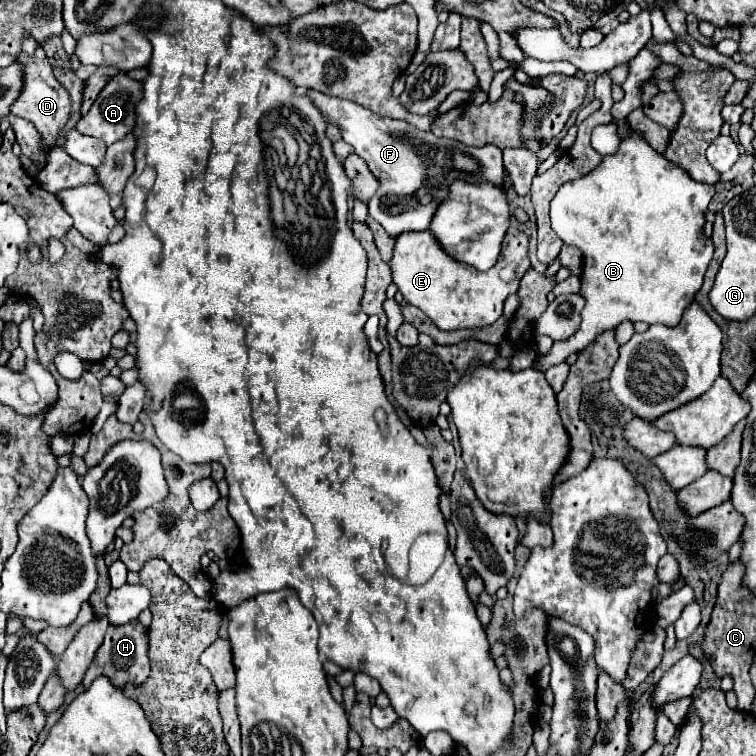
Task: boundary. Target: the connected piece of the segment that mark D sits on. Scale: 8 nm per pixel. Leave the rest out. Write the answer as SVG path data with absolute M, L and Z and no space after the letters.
M24 51L18 53L16 61L22 65L22 89L20 89L20 95L18 99L14 101L14 105L10 107L10 113L30 121L38 133L40 133L40 139L48 146L56 143L56 137L58 137L58 131L66 125L68 121L68 115L70 115L70 95L68 91L54 79L52 75L52 67L46 59L38 59L36 55L28 55Z

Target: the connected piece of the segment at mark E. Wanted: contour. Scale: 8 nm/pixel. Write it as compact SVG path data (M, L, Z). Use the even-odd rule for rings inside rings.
M514 227L514 235L506 235L504 239L504 251L500 253L498 263L488 273L480 273L474 267L448 259L448 255L444 255L444 251L436 247L436 241L432 239L432 235L428 235L428 231L404 233L396 237L390 267L392 281L398 285L398 291L402 293L404 301L424 311L428 319L442 331L486 327L502 315L506 297L518 291L520 279L530 267L528 237ZM508 267L514 273L510 275L510 279L504 279L502 271Z

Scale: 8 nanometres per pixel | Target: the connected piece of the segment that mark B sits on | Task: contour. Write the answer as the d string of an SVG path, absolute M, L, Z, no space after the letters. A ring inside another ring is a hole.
M630 129L628 137L622 139L620 143L620 149L618 153L614 155L608 155L602 159L602 163L590 171L584 179L576 179L576 181L570 181L570 183L564 183L556 197L552 199L552 205L550 205L550 219L552 219L552 229L554 233L566 243L566 245L574 245L576 249L580 249L582 253L582 259L584 259L584 267L582 267L582 287L580 287L580 295L586 299L586 305L582 309L582 323L580 323L580 329L576 331L576 335L564 343L556 343L552 347L552 351L548 355L542 355L538 357L538 365L546 371L550 365L556 365L556 363L562 363L570 353L576 353L576 351L582 351L586 349L600 333L604 331L610 331L610 329L616 329L622 321L644 321L644 323L662 323L662 325L676 325L680 323L682 319L682 313L684 309L694 301L694 295L698 293L698 289L702 287L702 279L704 279L704 273L708 269L708 263L712 261L712 255L714 255L714 243L712 239L708 239L704 233L702 233L702 227L704 227L704 213L708 211L708 203L714 195L714 185L706 185L706 183L696 183L694 179L690 179L690 175L672 165L664 155L658 155L644 139L644 135L640 135L638 131Z

